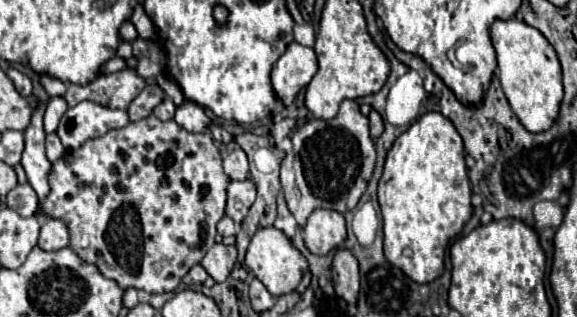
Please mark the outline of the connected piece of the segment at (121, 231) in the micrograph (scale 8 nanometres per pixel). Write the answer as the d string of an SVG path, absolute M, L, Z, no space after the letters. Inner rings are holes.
M153 114L147 116L145 120L139 122L129 122L125 128L119 130L109 130L105 136L97 138L97 140L87 140L81 148L67 152L65 156L61 156L61 160L51 164L51 172L49 172L49 186L51 192L41 200L39 204L39 212L47 218L57 218L57 220L65 220L67 228L69 228L69 246L71 250L85 260L87 264L93 264L99 268L99 272L109 278L115 280L123 290L127 288L137 288L137 290L145 290L151 294L163 294L163 292L171 292L179 286L181 278L189 272L189 268L193 268L195 264L199 264L205 256L205 252L215 244L215 236L217 236L217 222L225 216L225 188L229 184L229 178L223 172L223 164L221 164L221 154L217 144L213 142L213 138L205 132L189 132L183 126L179 126L175 120L157 120Z

